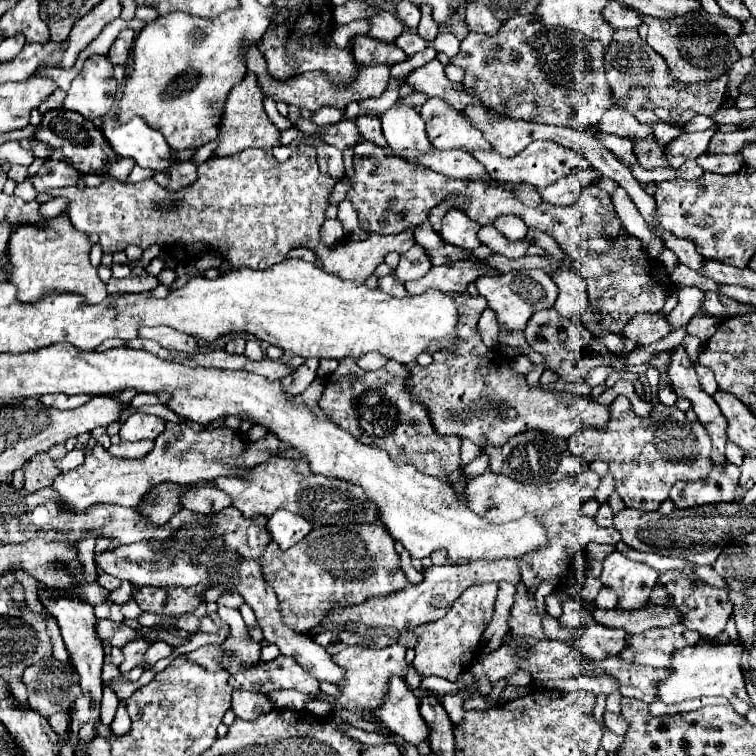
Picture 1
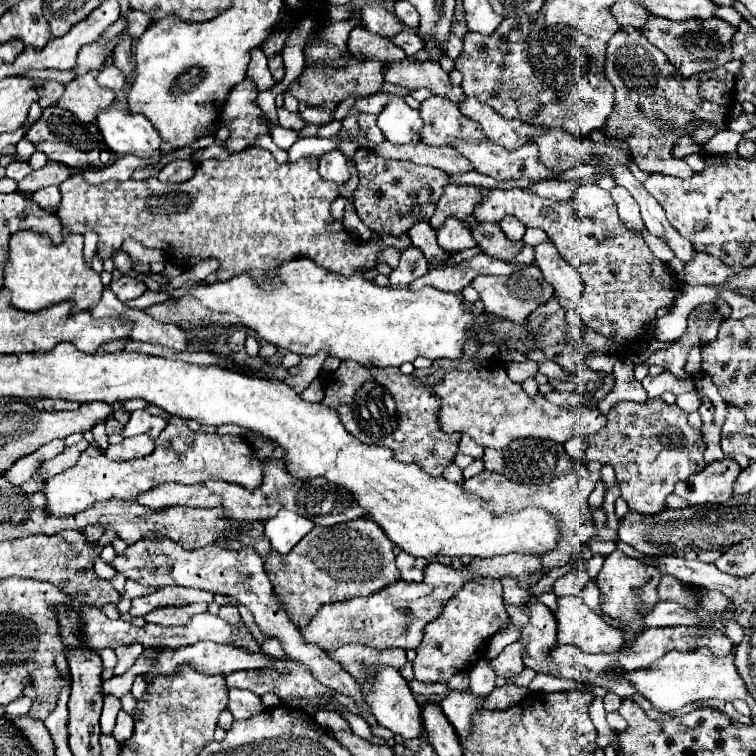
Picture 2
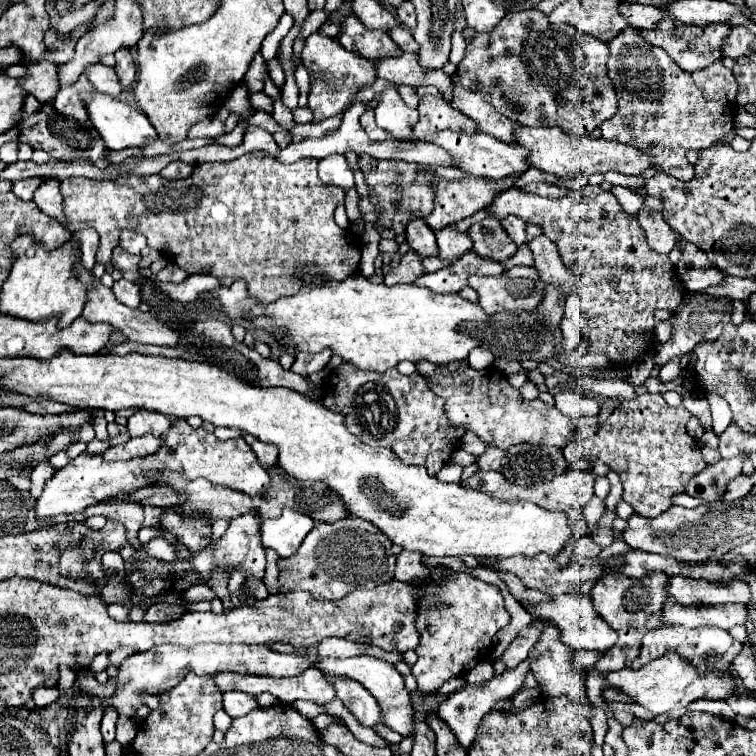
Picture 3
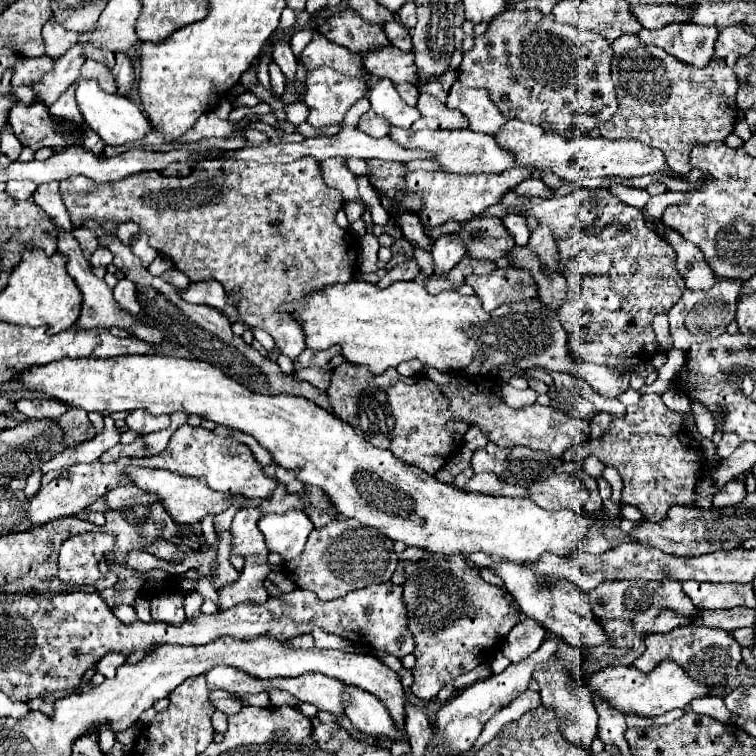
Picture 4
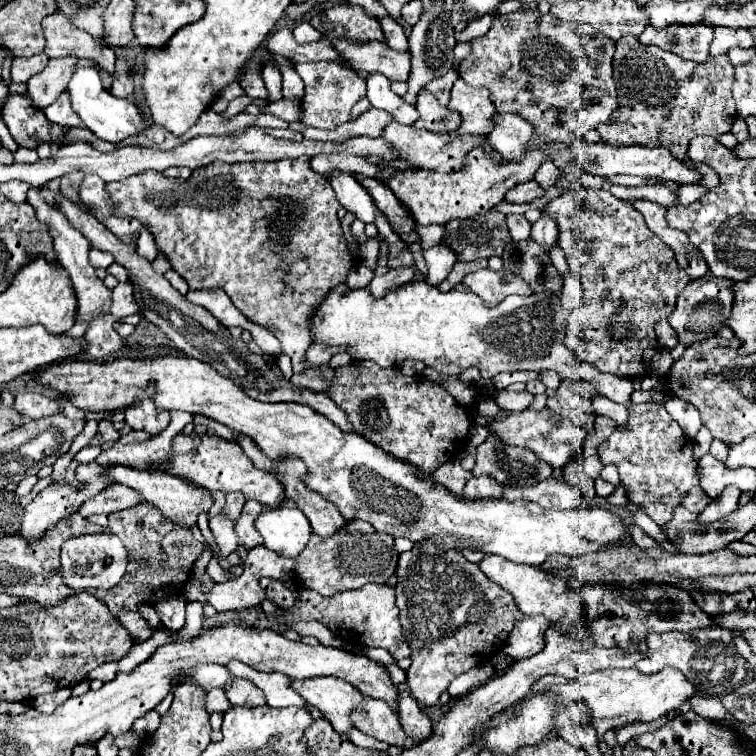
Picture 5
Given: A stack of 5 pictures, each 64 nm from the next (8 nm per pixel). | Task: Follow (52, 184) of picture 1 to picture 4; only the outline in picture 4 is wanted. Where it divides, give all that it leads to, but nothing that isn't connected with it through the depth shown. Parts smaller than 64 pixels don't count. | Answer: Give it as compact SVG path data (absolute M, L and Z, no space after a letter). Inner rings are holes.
M10 180L6 184L6 194L12 196L14 200L28 200L36 190L36 184L28 182L28 180L22 180L22 182L16 182L16 180Z

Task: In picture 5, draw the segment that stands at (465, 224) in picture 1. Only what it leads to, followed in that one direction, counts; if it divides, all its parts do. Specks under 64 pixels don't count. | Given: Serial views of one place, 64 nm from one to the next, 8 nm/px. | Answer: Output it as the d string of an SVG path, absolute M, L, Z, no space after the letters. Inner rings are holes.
M438 244L434 248L428 248L424 250L424 262L426 262L426 276L424 276L424 282L430 284L430 286L438 286L440 282L446 280L446 276L450 274L454 262L456 262L456 254L444 246L444 244Z

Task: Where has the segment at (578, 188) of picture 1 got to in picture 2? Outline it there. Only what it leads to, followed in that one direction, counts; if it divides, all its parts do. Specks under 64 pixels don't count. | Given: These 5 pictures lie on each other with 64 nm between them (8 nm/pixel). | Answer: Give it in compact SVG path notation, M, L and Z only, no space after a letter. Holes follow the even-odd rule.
M546 180L536 182L530 186L532 192L536 192L542 198L550 200L568 200L568 196L574 196L578 190L578 182L558 182L558 180Z

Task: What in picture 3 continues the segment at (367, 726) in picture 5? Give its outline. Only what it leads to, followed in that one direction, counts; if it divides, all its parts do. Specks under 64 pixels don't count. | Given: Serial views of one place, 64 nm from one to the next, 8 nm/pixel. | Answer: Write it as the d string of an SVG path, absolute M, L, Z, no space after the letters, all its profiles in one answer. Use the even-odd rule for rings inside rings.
M328 676L328 680L332 680L332 684L336 684L336 694L338 698L344 702L344 706L354 714L354 718L368 728L376 728L378 724L384 722L382 718L382 710L376 702L376 698L364 690L360 684L356 684L354 680L340 680L334 676Z

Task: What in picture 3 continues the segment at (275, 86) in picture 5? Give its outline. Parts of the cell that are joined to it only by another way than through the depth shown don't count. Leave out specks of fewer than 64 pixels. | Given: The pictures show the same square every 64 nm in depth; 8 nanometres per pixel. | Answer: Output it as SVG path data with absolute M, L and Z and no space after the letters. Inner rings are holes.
M274 58L274 60L270 60L268 62L268 74L270 74L270 78L272 78L272 82L278 86L278 88L282 88L282 84L284 84L284 72L282 72L282 68L280 68L280 62Z

